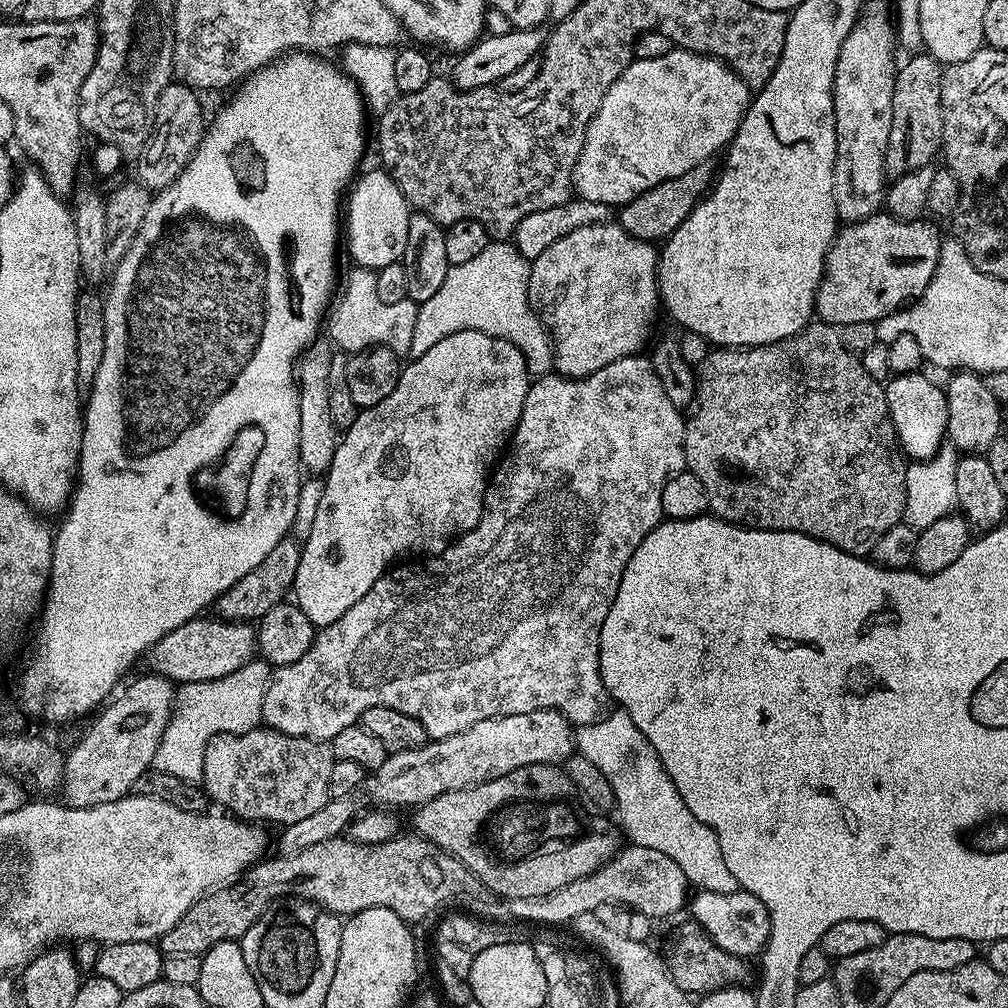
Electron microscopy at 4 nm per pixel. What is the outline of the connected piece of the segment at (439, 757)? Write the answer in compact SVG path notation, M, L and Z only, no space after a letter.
M543 708L526 714L495 716L482 722L474 722L474 726L441 740L429 739L427 744L414 750L389 752L382 766L371 769L365 775L362 792L376 806L424 806L429 800L438 798L438 794L474 788L477 784L485 784L488 780L510 774L510 770L535 764L563 765L573 752L573 725L553 708Z

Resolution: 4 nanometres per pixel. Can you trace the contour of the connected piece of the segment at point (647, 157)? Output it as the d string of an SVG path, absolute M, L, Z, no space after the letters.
M673 47L672 51L662 54L662 58L633 59L625 72L612 83L610 90L606 90L606 98L602 98L602 106L598 106L598 114L594 114L594 118L588 124L584 135L584 145L578 154L576 169L572 171L575 195L581 200L623 206L634 198L638 198L638 194L642 194L670 178L678 178L678 174L686 174L686 170L690 170L694 166L711 161L713 159L711 156L716 151L719 153L721 150L727 149L742 122L742 118L748 113L749 103L750 89L744 83L744 79L728 67L723 60L718 60L715 56L704 56L701 52L688 52L684 48Z

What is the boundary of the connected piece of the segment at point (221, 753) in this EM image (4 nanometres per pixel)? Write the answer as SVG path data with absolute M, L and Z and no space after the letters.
M261 726L252 728L248 732L243 732L241 736L234 734L218 734L214 738L210 738L210 742L206 746L206 754L204 755L204 779L202 787L213 801L216 800L221 804L221 809L227 810L231 815L237 818L243 818L248 822L264 822L260 820L269 820L272 824L283 826L285 824L293 824L307 818L309 814L315 814L322 806L326 806L326 802L330 799L332 787L330 786L330 770L336 764L336 759L332 757L331 743L323 740L311 740L310 738L302 738L301 736L291 736L290 734L282 734L275 732L273 728Z

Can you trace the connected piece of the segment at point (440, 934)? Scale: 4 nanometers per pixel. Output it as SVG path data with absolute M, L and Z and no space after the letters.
M448 916L436 928L436 954L440 962L438 978L442 984L443 997L454 1004L464 1006L464 992L469 986L468 976L470 966L474 966L474 958L482 954L490 946L499 944L519 944L529 939L528 932L523 923L513 923L513 928L508 924L491 924L488 920L475 920L472 916Z

